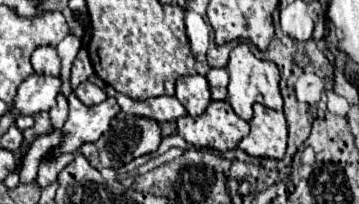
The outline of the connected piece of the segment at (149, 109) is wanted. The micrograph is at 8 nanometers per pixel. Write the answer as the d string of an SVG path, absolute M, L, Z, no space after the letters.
M109 89L109 95L117 99L117 103L121 105L123 113L127 115L137 115L137 117L147 117L153 121L175 121L183 115L187 115L185 107L179 103L177 97L153 97L147 101L131 101L129 97L123 97L121 93L115 93L113 89Z

